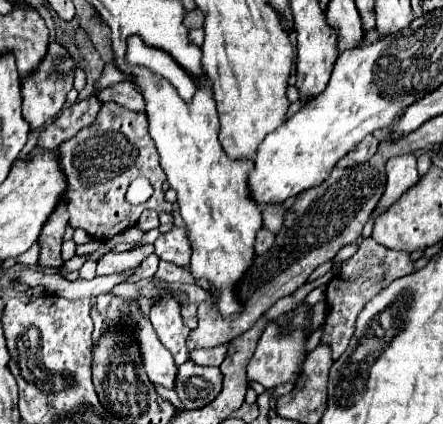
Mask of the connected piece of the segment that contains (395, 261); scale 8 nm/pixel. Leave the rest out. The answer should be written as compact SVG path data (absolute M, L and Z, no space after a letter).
M366 239L360 243L358 251L348 261L344 261L340 275L334 277L334 281L330 281L326 289L326 303L330 309L326 317L322 343L332 345L334 359L338 359L346 351L350 337L354 335L354 329L356 329L356 317L364 309L364 305L382 289L386 289L396 277L408 275L412 271L414 271L414 261L410 259L410 253L392 251L376 241L366 241Z

